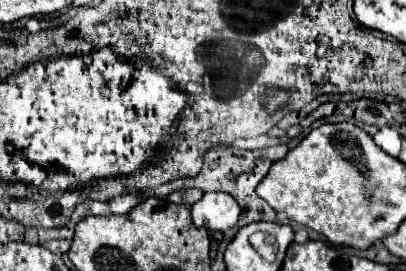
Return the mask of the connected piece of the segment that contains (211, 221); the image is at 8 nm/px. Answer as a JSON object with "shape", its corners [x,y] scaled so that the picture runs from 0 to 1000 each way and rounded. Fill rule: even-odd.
{"shape":[[[505,712],[495,742],[485,742],[470,764],[475,830],[505,838],[520,852],[559,852],[584,830],[594,764],[584,764],[584,742],[569,720],[554,712]]]}

